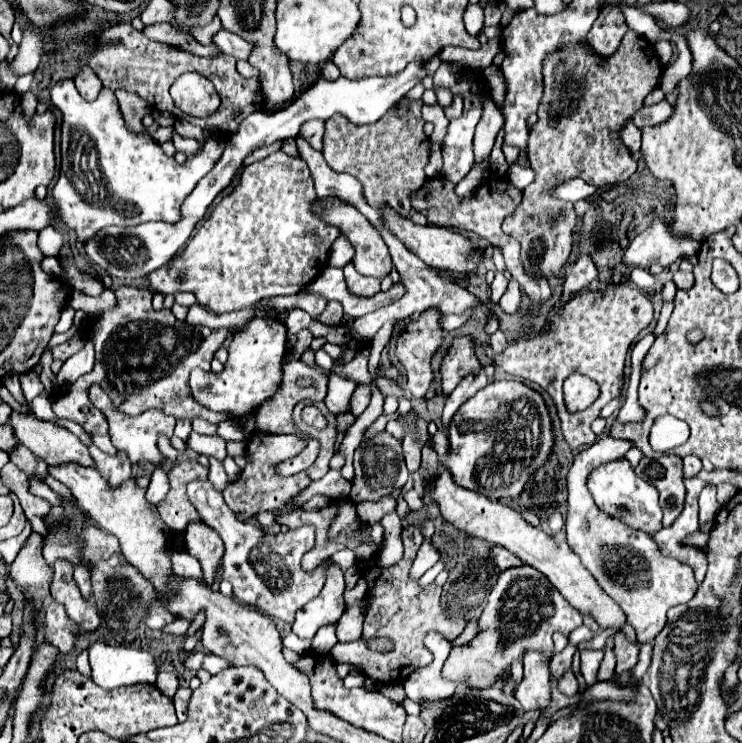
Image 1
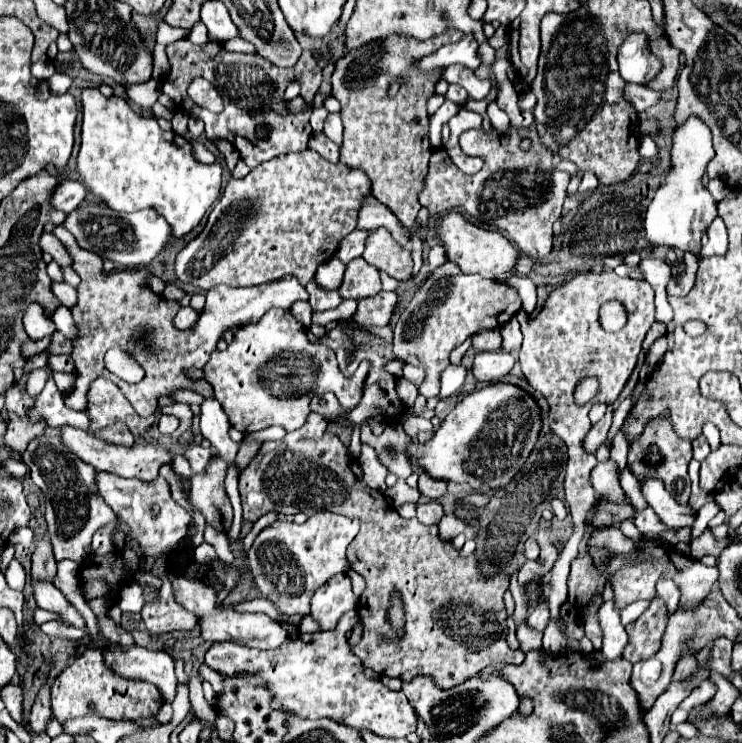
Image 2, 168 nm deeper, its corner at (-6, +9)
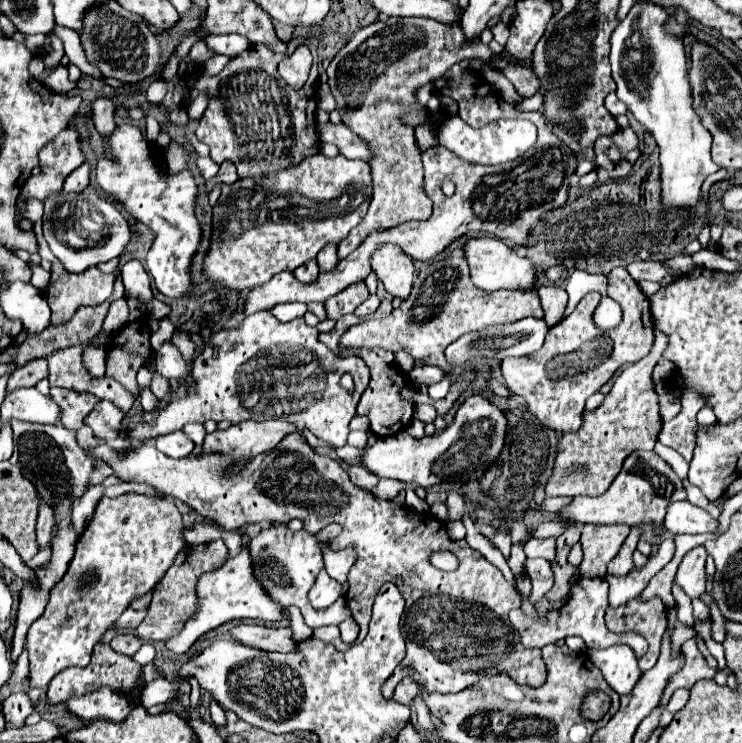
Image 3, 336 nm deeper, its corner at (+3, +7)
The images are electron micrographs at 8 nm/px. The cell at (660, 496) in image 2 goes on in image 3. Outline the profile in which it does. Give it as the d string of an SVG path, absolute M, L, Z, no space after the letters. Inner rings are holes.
M683 500L669 504L665 514L665 528L671 534L703 534L713 532L717 522L703 508Z

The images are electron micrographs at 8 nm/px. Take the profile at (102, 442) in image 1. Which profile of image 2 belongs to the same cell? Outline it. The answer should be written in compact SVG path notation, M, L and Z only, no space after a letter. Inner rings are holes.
M47 363L46 369L49 374L48 382L46 382L44 390L34 398L34 404L28 410L28 420L30 422L42 422L48 428L72 426L72 428L88 430L90 418L84 412L72 410L64 404L64 398L52 380L53 372L49 363Z

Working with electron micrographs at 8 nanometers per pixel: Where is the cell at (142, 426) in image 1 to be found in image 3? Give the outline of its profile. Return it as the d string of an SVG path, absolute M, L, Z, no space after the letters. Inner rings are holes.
M51 387L49 395L61 406L61 424L69 430L79 430L85 422L83 418L99 402L91 392L73 392L60 387Z

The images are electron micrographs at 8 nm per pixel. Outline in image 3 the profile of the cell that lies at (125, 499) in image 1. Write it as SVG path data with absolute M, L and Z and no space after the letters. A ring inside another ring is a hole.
M239 624L229 630L229 634L245 646L261 648L265 652L291 652L297 642L291 640L287 628L259 626L259 624Z

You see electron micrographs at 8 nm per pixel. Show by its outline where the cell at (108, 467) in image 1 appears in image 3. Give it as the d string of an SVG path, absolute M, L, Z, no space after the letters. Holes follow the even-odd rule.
M101 400L93 412L85 418L85 424L93 430L93 434L105 442L109 440L115 440L119 438L119 432L121 432L121 422L123 422L123 412L107 402L107 400Z

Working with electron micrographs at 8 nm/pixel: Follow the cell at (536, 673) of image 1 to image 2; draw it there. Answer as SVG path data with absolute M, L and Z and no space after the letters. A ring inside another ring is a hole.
M542 594L542 598L536 602L534 610L530 612L528 616L528 622L534 630L542 632L546 626L548 626L548 620L550 620L550 612L548 612L548 598Z

